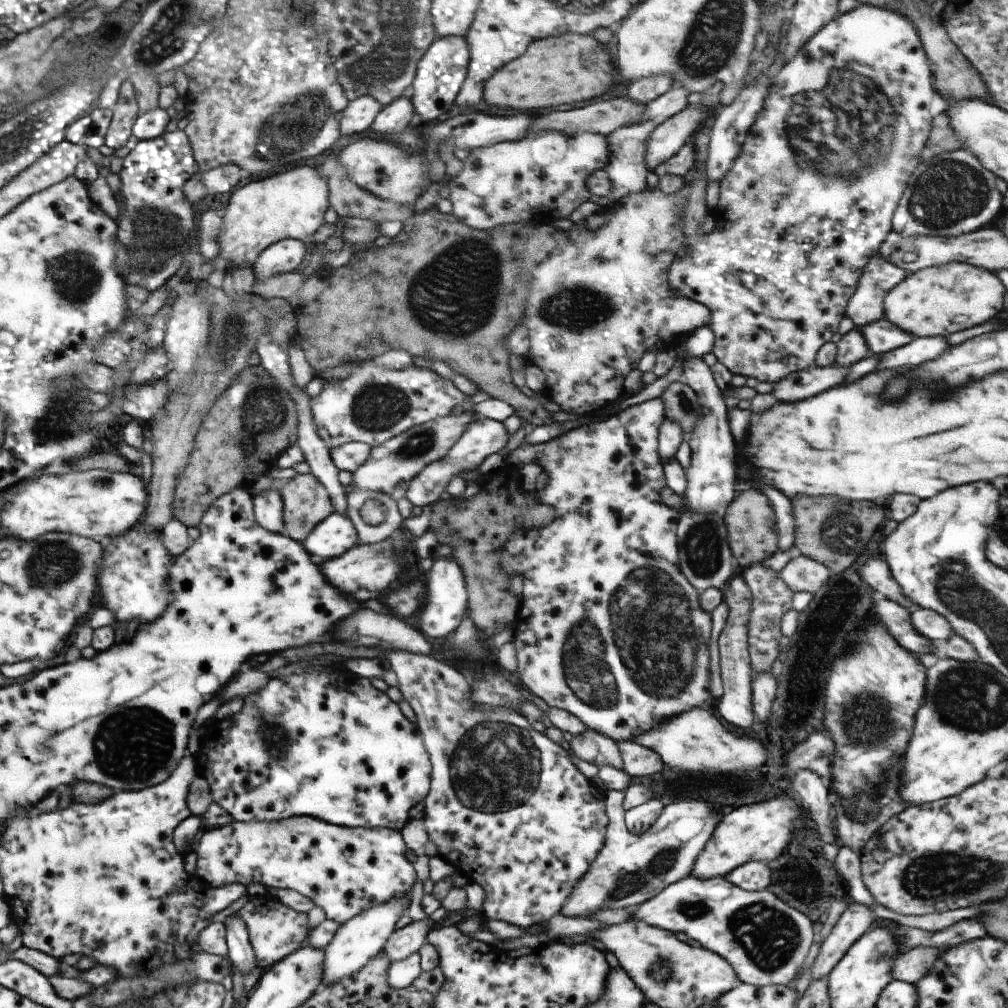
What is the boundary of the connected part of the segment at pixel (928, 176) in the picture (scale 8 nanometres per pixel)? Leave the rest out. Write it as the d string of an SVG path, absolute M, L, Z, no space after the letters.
M963 148L937 153L930 161L920 160L910 172L906 189L898 200L898 206L890 222L891 231L904 237L915 235L954 237L985 227L995 214L1003 211L1002 196L995 186L997 178L993 173L985 170L977 158Z

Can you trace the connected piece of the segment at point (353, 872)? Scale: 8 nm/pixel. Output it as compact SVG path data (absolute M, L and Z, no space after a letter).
M307 816L270 822L232 821L223 827L207 828L193 848L197 857L194 874L206 887L219 887L232 883L246 887L257 883L265 887L295 890L301 896L309 898L315 907L321 908L325 912L325 919L339 925L373 906L387 904L389 898L395 896L409 898L416 878L412 863L405 858L406 847L397 830L335 826Z

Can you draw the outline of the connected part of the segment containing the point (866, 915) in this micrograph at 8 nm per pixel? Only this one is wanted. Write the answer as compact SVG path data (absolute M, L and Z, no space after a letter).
M850 901L848 907L839 914L827 938L821 942L819 953L811 964L809 984L819 978L827 978L831 968L841 960L847 948L859 940L877 921L869 908Z

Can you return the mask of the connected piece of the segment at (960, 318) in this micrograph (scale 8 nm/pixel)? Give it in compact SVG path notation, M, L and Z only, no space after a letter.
M952 262L941 266L912 269L912 274L887 291L882 300L882 307L885 320L912 334L914 338L934 336L946 338L950 334L983 324L1002 314L1005 292L995 273L967 263Z

